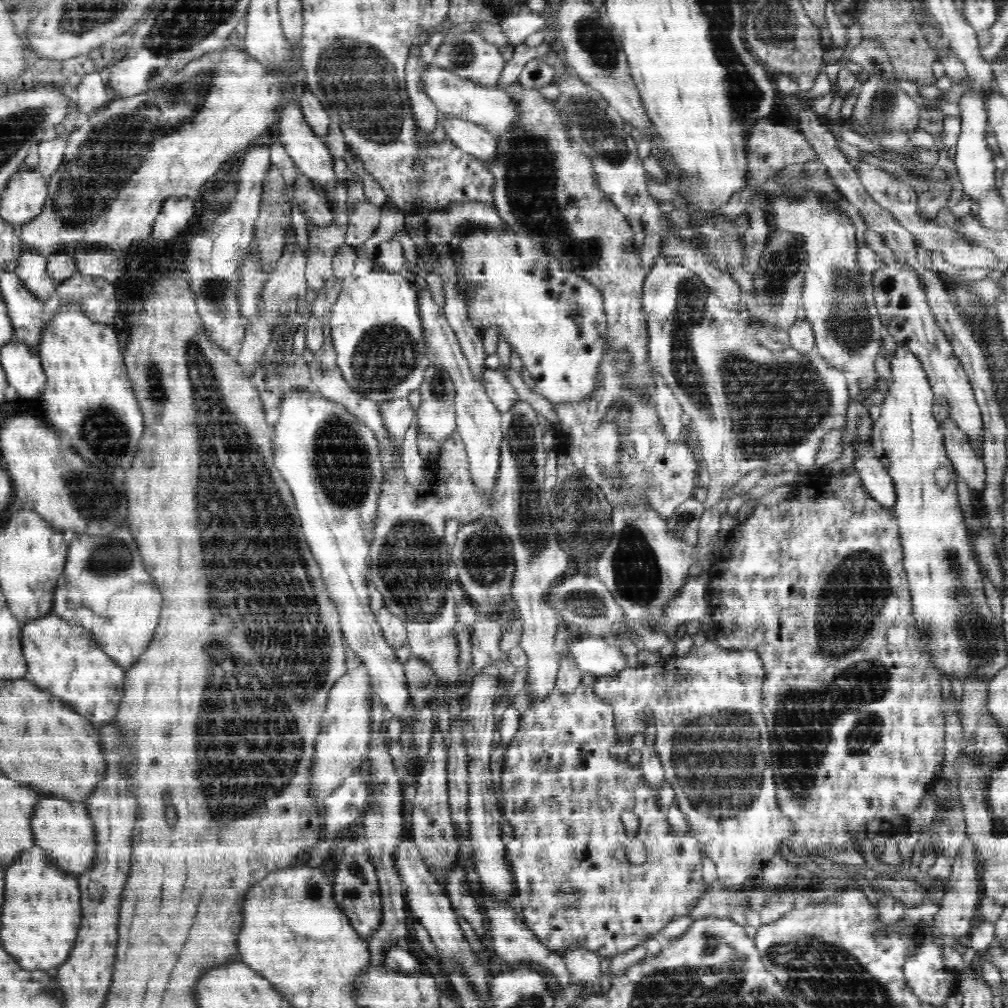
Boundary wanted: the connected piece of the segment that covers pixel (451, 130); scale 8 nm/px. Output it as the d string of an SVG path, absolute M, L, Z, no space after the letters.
M439 114L437 120L440 121L443 132L447 132L451 140L464 152L484 161L495 159L498 139L492 136L485 127L454 115L441 117Z

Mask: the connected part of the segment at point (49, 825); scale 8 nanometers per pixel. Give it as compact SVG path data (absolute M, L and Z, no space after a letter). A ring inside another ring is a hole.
M42 797L36 806L31 823L35 832L35 846L43 848L59 869L73 875L82 875L95 866L97 834L95 823L85 803Z

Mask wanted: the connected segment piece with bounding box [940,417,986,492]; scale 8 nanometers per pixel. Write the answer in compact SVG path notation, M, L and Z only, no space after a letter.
M946 418L940 428L945 437L946 455L952 461L958 478L964 480L970 489L983 492L986 488L984 461L977 458L976 451L973 450L964 432L960 432L955 426L952 418Z

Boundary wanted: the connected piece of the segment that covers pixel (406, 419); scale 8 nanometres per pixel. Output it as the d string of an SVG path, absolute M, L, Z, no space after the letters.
M407 397L393 398L380 403L380 411L387 422L387 430L395 438L404 438L414 420L414 408Z

